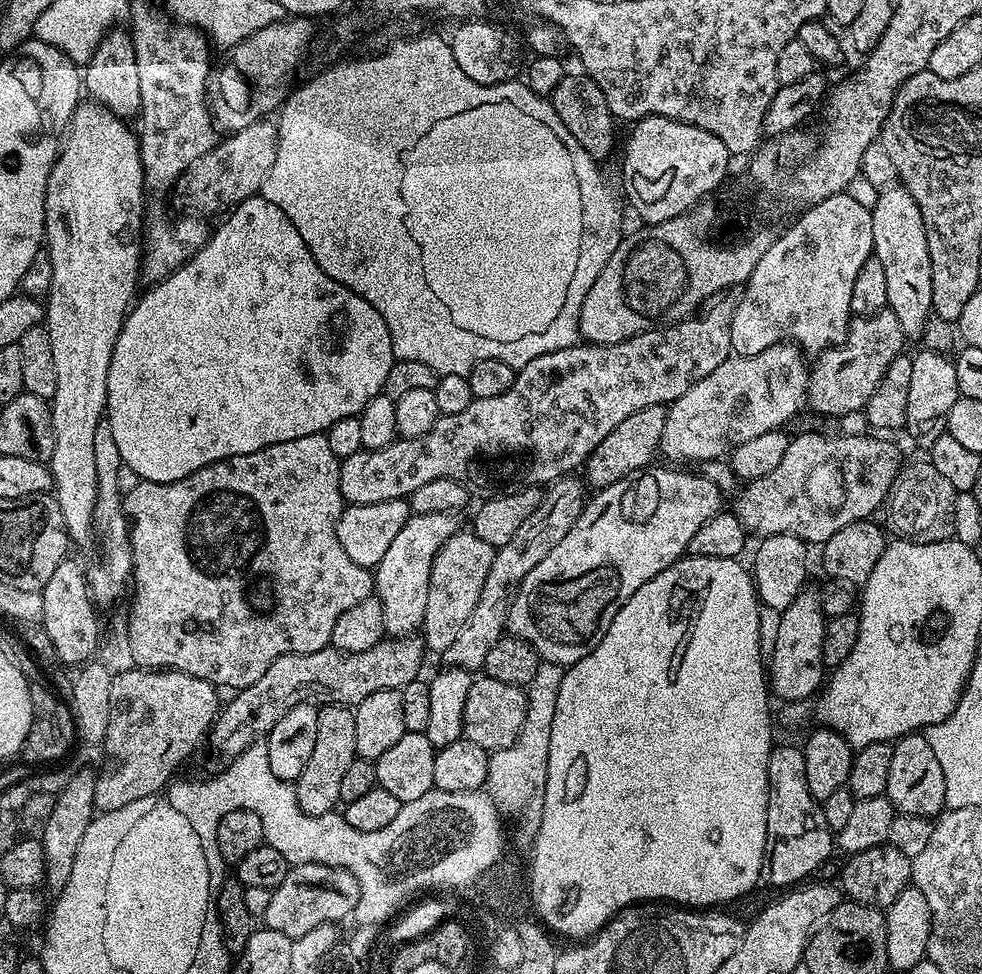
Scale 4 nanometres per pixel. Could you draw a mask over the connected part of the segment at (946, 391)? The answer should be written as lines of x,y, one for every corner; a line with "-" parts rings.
920,350
912,356
910,390
906,397
906,422
903,431
924,450
931,449
932,443
948,430
950,406
960,397
958,374
951,355
943,352

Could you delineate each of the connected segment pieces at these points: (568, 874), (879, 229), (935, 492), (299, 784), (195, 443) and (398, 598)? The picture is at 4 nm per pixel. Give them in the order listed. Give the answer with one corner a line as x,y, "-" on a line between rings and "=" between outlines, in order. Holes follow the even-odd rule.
685,554
679,560
675,560
664,572
659,572
650,582
638,586
634,594
614,614
614,622
610,622
610,630
578,662
567,665
562,678
562,686
558,690
558,707
554,710
554,727
550,729
550,762
548,763
548,773
546,774
546,806
542,810
542,826
538,826
538,834
531,845
532,868
530,864
530,900
536,903
537,917
542,918
545,928
551,930
557,937
576,936
572,938
591,938
608,923
612,917
618,915
623,908
639,906
645,902
661,902
660,900
673,900
676,906
691,906
696,910
708,910
713,906
724,906
731,900
736,900
739,896
744,896
756,883
761,883
764,871
764,847
766,846
766,810
768,809
768,759
774,747
772,741
772,724
774,728
774,712
768,709
770,701
770,681
766,675
766,660
760,655
759,644
759,610
761,604
756,595
756,586
752,578
751,571
747,567
740,565
739,559
730,558
702,558
=
889,186
879,193
872,210
872,229
874,242
872,251
874,259
882,262
882,270
886,270
887,308
898,318
898,326
902,326
902,334
909,341
919,341
924,335
924,327
932,312
932,271
930,270
930,246
926,246
926,226
922,226
922,210
918,210
918,202
902,186
=
927,459
916,460
913,464
905,463
896,473
894,482
888,491
886,509
888,508
887,527
896,531
901,540
912,540
915,544
942,542
954,537
954,502
956,488
943,474
938,474
=
325,704
320,708
318,738
314,738
314,750
302,774
298,774
298,778
294,781
298,806
306,814
321,816
333,811
341,803
342,778
346,775
350,762
358,759
354,731
355,717
355,711
343,704
=
262,194
246,198
227,213
228,220
215,225
208,240
182,265
174,270
165,280
155,281
144,297
141,295
129,307
124,317
124,325
114,342
114,354
110,358
108,371
108,406
106,419
114,430
115,445
121,454
123,467
134,470
141,480
150,482
174,482
178,478
186,478
186,474
194,474
194,470
202,470
204,461
204,438
206,430
216,446
216,456
225,460
238,454
250,454
254,450
262,450
266,446
274,446
278,442
290,442
294,438
306,438
306,434
327,433
334,422
342,422
342,418
359,417
360,411
370,402
370,398
381,395
384,391
386,374
390,374
394,357
390,330
366,302
358,294
345,290
341,284
334,282
330,274
320,271
318,262
312,258
306,242
296,234
294,222
274,202
270,202
-
204,346
210,346
210,352
204,356
=
412,514
398,530
392,543
374,569
374,595
383,606
385,633
392,638
411,635
424,623
430,570
438,550
458,531
457,517
446,514

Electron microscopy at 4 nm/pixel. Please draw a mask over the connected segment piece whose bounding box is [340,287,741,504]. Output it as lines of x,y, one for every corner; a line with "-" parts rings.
739,287
727,288
708,299
687,320
626,338
626,342
577,342
571,348
534,358
534,362
517,371
514,386
510,386
506,394
498,394
498,398
473,399
466,410
441,416
429,432
417,440
397,438
382,448
366,448
343,457
340,461
342,498
348,504
403,500
410,498
418,486
434,482
434,478
454,478
469,490
477,488
480,492
488,492
484,494
503,494
517,492
520,488
547,486
553,480
575,473
618,422
630,418
630,414
638,414
638,410
646,406
671,404
686,394
693,382
706,378
710,370
718,370
718,366
733,355
730,322
734,322
740,294

